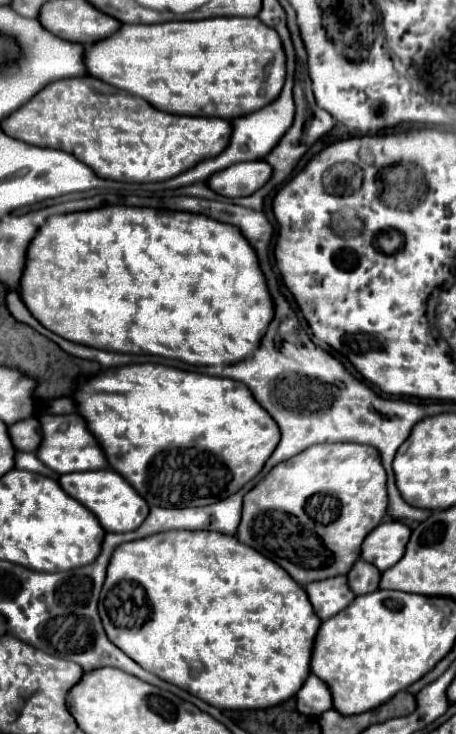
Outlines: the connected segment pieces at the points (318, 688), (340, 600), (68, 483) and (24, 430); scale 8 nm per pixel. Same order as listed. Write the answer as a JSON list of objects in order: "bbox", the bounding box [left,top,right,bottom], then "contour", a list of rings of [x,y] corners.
[{"bbox":[297,675,333,715],"contour":[[[309,675],[301,691],[297,693],[297,709],[305,715],[321,715],[333,709],[333,695],[329,685],[317,675]]]},{"bbox":[305,575,355,621],"contour":[[[345,575],[309,583],[305,589],[307,589],[307,595],[321,621],[327,621],[333,615],[337,615],[339,611],[347,609],[349,603],[355,599],[353,591],[347,585]]]},{"bbox":[59,469,149,533],"contour":[[[113,469],[67,473],[59,477],[59,485],[77,501],[81,501],[109,533],[127,533],[141,527],[149,515],[149,503]]]},{"bbox":[9,417,43,453],"contour":[[[35,417],[9,425],[9,435],[11,435],[11,441],[15,439],[15,443],[13,443],[15,449],[31,451],[31,453],[35,453],[39,449],[41,439],[43,439],[41,437],[41,425]]]}]

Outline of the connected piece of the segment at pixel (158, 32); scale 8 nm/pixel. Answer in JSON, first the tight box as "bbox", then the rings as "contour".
{"bbox":[85,17,287,119],"contour":[[[215,17],[201,21],[169,21],[159,25],[123,25],[109,39],[97,41],[85,51],[91,75],[143,97],[153,107],[177,115],[207,115],[237,119],[249,115],[281,95],[287,65],[281,37],[257,17]]]}

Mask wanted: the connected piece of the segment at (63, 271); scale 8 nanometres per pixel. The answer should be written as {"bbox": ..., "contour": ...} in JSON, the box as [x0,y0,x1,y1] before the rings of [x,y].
{"bbox":[21,205,273,365],"contour":[[[105,205],[89,211],[75,211],[65,215],[53,215],[45,225],[41,225],[41,233],[33,237],[33,245],[29,245],[25,273],[21,277],[21,299],[25,301],[31,315],[49,331],[81,345],[89,345],[103,351],[117,353],[151,353],[167,359],[177,359],[189,365],[233,365],[247,357],[251,357],[261,345],[261,337],[269,331],[273,321],[273,297],[267,289],[267,279],[261,271],[257,251],[245,235],[235,227],[221,221],[213,221],[201,213],[187,211],[169,211],[169,209],[151,209],[151,207],[127,207],[127,205]]]}

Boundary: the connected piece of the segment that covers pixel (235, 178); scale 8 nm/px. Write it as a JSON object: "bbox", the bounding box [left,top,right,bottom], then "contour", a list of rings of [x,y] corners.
{"bbox":[207,161,273,197],"contour":[[[247,161],[215,173],[207,185],[225,197],[245,197],[259,191],[261,185],[267,185],[271,177],[273,167],[267,161]]]}

